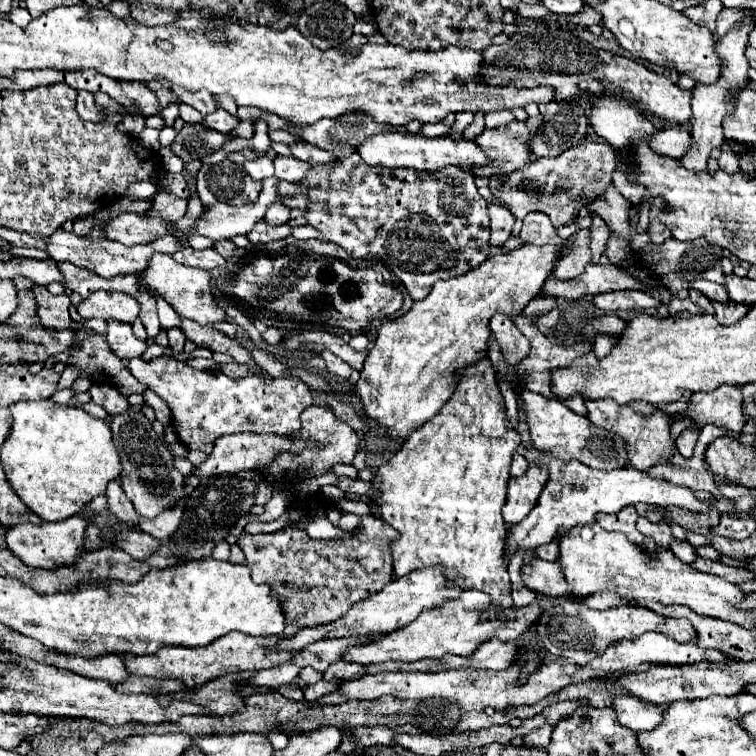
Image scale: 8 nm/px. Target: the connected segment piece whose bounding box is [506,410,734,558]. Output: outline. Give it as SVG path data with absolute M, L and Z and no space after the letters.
M520 410L520 436L522 436L522 444L526 446L526 460L532 464L546 466L550 470L550 480L548 480L544 492L540 494L540 500L534 506L534 510L520 524L516 524L508 530L508 540L506 540L506 556L508 558L514 554L514 550L518 546L538 548L538 546L548 544L552 538L558 536L560 526L572 528L578 524L590 524L590 522L594 522L594 516L600 512L612 514L612 512L620 512L620 508L634 506L640 502L652 504L652 506L662 506L662 508L678 506L678 508L686 508L692 512L704 512L704 508L712 508L712 506L720 514L734 512L732 500L728 500L724 496L716 498L714 504L704 504L704 502L696 500L696 496L690 488L650 478L648 474L636 470L636 468L626 466L626 468L606 472L606 470L588 468L576 460L572 460L572 462L556 460L554 456L548 456L548 452L536 452L532 448L532 442L528 440L528 424L524 424L524 412L522 410Z

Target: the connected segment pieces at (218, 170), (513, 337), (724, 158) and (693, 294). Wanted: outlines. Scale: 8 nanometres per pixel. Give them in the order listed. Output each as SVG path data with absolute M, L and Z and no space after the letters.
M230 160L202 166L196 182L198 196L204 206L212 206L216 202L230 206L250 204L258 200L258 194L262 190L262 182L252 180L248 172L244 172L242 164L234 164Z
M496 314L492 320L490 320L490 328L492 328L492 334L500 346L500 352L504 356L504 360L512 366L520 364L528 352L530 352L530 342L528 338L516 328L516 324L502 316L502 314Z
M722 152L718 159L719 167L728 174L734 174L740 170L738 156L732 152Z
M690 290L690 300L692 300L696 306L700 306L706 314L714 314L714 306L712 306L712 302L710 302L704 294L700 294L700 292L696 292L696 290Z

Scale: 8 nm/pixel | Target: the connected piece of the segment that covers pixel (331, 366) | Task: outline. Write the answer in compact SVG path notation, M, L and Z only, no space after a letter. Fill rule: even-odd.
M324 352L322 358L326 360L326 368L328 368L330 374L336 374L336 376L340 376L340 378L344 378L344 380L348 380L348 378L352 376L354 370L352 370L344 360L340 360L338 356L334 356L332 352Z

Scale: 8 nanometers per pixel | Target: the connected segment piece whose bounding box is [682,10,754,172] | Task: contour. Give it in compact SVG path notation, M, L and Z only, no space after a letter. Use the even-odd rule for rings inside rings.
M752 10L746 12L746 24L744 26L734 26L732 30L728 30L722 38L716 40L716 54L722 60L722 70L720 70L720 78L714 84L702 84L698 82L696 88L692 90L692 148L690 152L682 158L682 164L686 168L692 170L704 170L706 162L710 158L710 150L712 148L720 148L720 144L724 142L724 134L722 134L722 120L726 116L730 116L734 112L734 100L732 96L736 96L738 90L744 88L744 84L748 82L748 60L744 56L746 44L748 44L748 34L752 30Z

